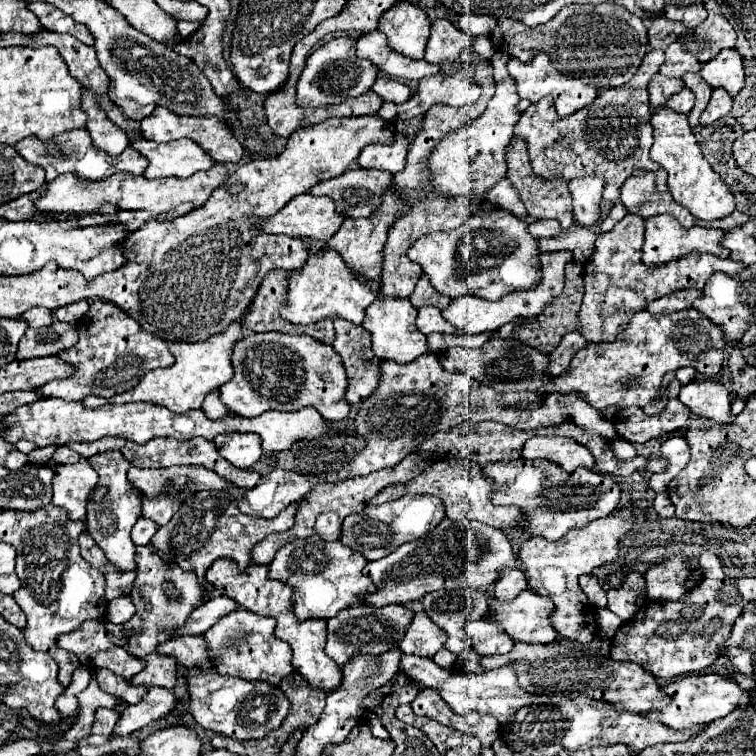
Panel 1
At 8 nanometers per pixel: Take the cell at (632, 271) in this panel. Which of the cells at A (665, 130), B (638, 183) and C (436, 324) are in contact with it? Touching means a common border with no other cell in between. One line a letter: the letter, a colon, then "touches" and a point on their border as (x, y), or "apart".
A: apart
B: touches (637, 214)
C: apart

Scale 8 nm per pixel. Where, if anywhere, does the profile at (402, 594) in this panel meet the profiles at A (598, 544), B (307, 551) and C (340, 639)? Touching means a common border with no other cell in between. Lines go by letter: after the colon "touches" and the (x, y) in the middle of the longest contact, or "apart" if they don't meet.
A: touches (517, 557)
B: touches (371, 580)
C: touches (382, 606)

